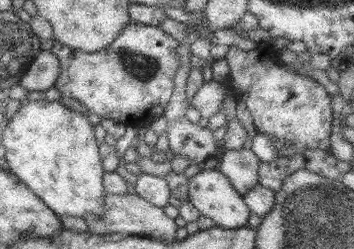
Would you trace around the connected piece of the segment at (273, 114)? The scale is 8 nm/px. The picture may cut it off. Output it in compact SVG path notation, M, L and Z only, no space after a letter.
M270 41L257 42L257 47L250 51L231 45L224 57L230 69L227 79L230 88L237 100L245 102L249 109L254 131L269 135L273 141L289 142L287 147L278 150L279 155L298 157L309 148L331 153L331 133L336 123L331 108L332 95L317 80L297 73L293 65L283 63L280 52L273 49Z

